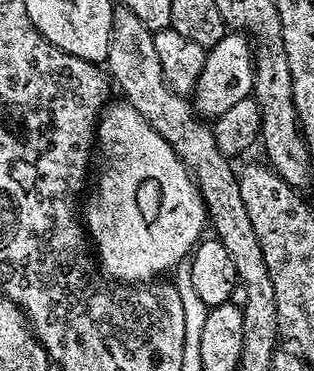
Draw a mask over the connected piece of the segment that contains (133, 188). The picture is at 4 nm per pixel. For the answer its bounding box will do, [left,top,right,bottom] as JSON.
[85,100,209,284]

